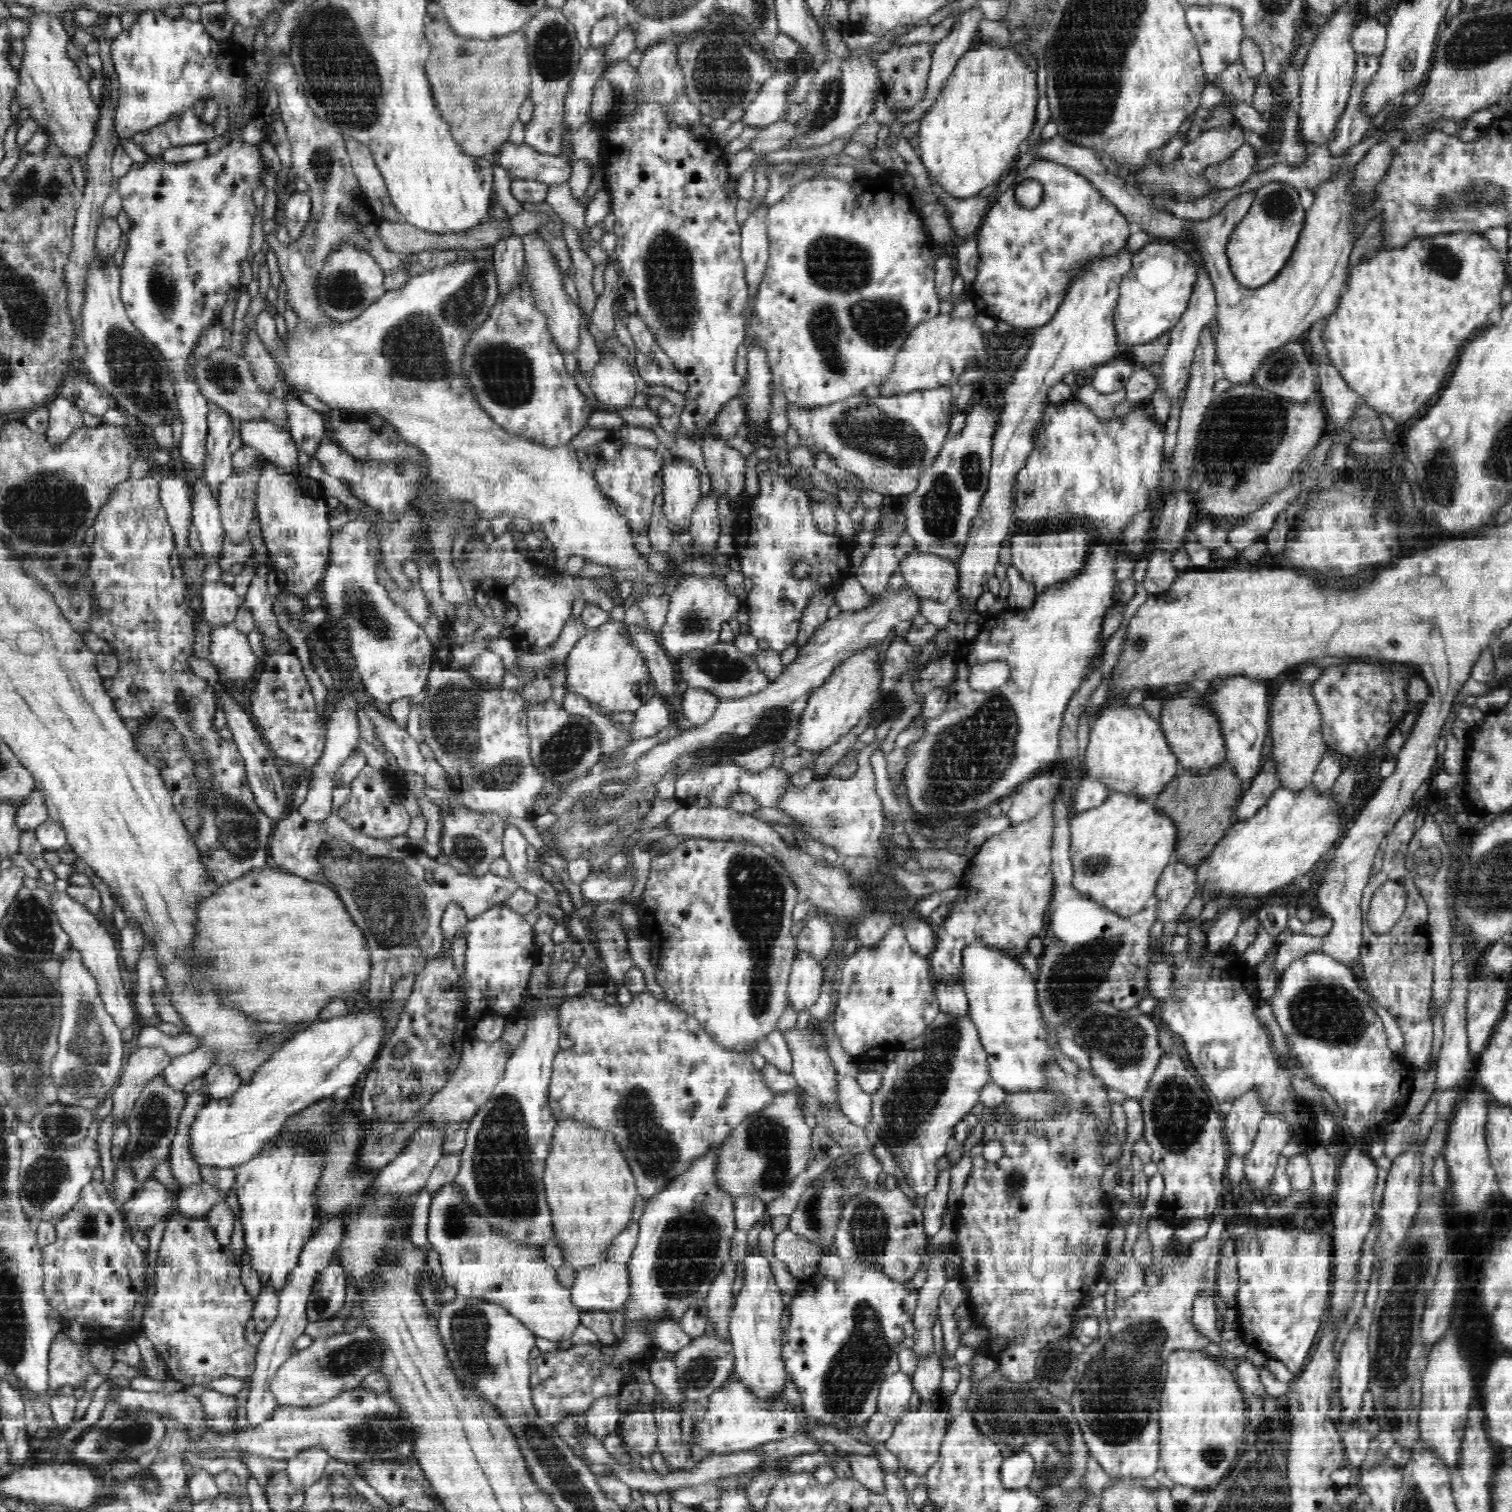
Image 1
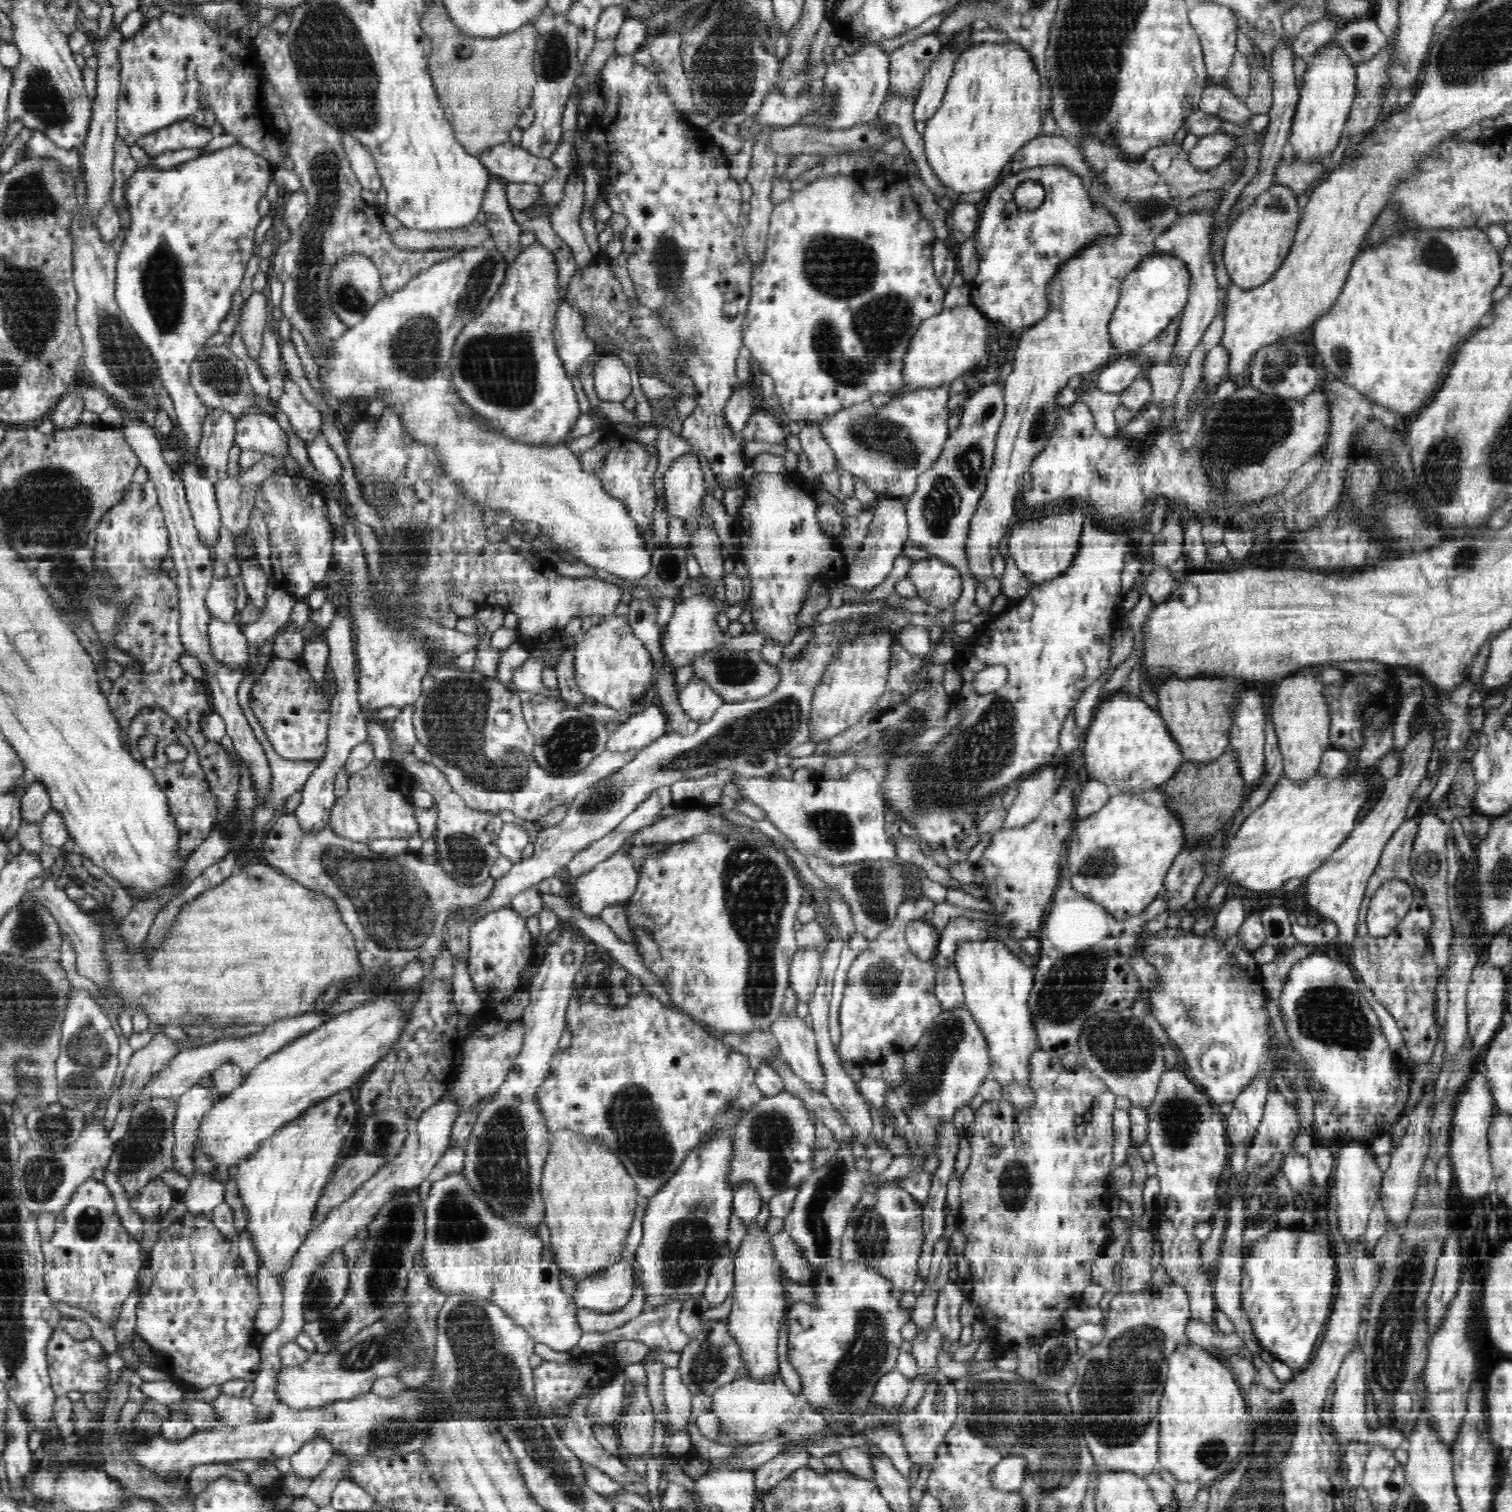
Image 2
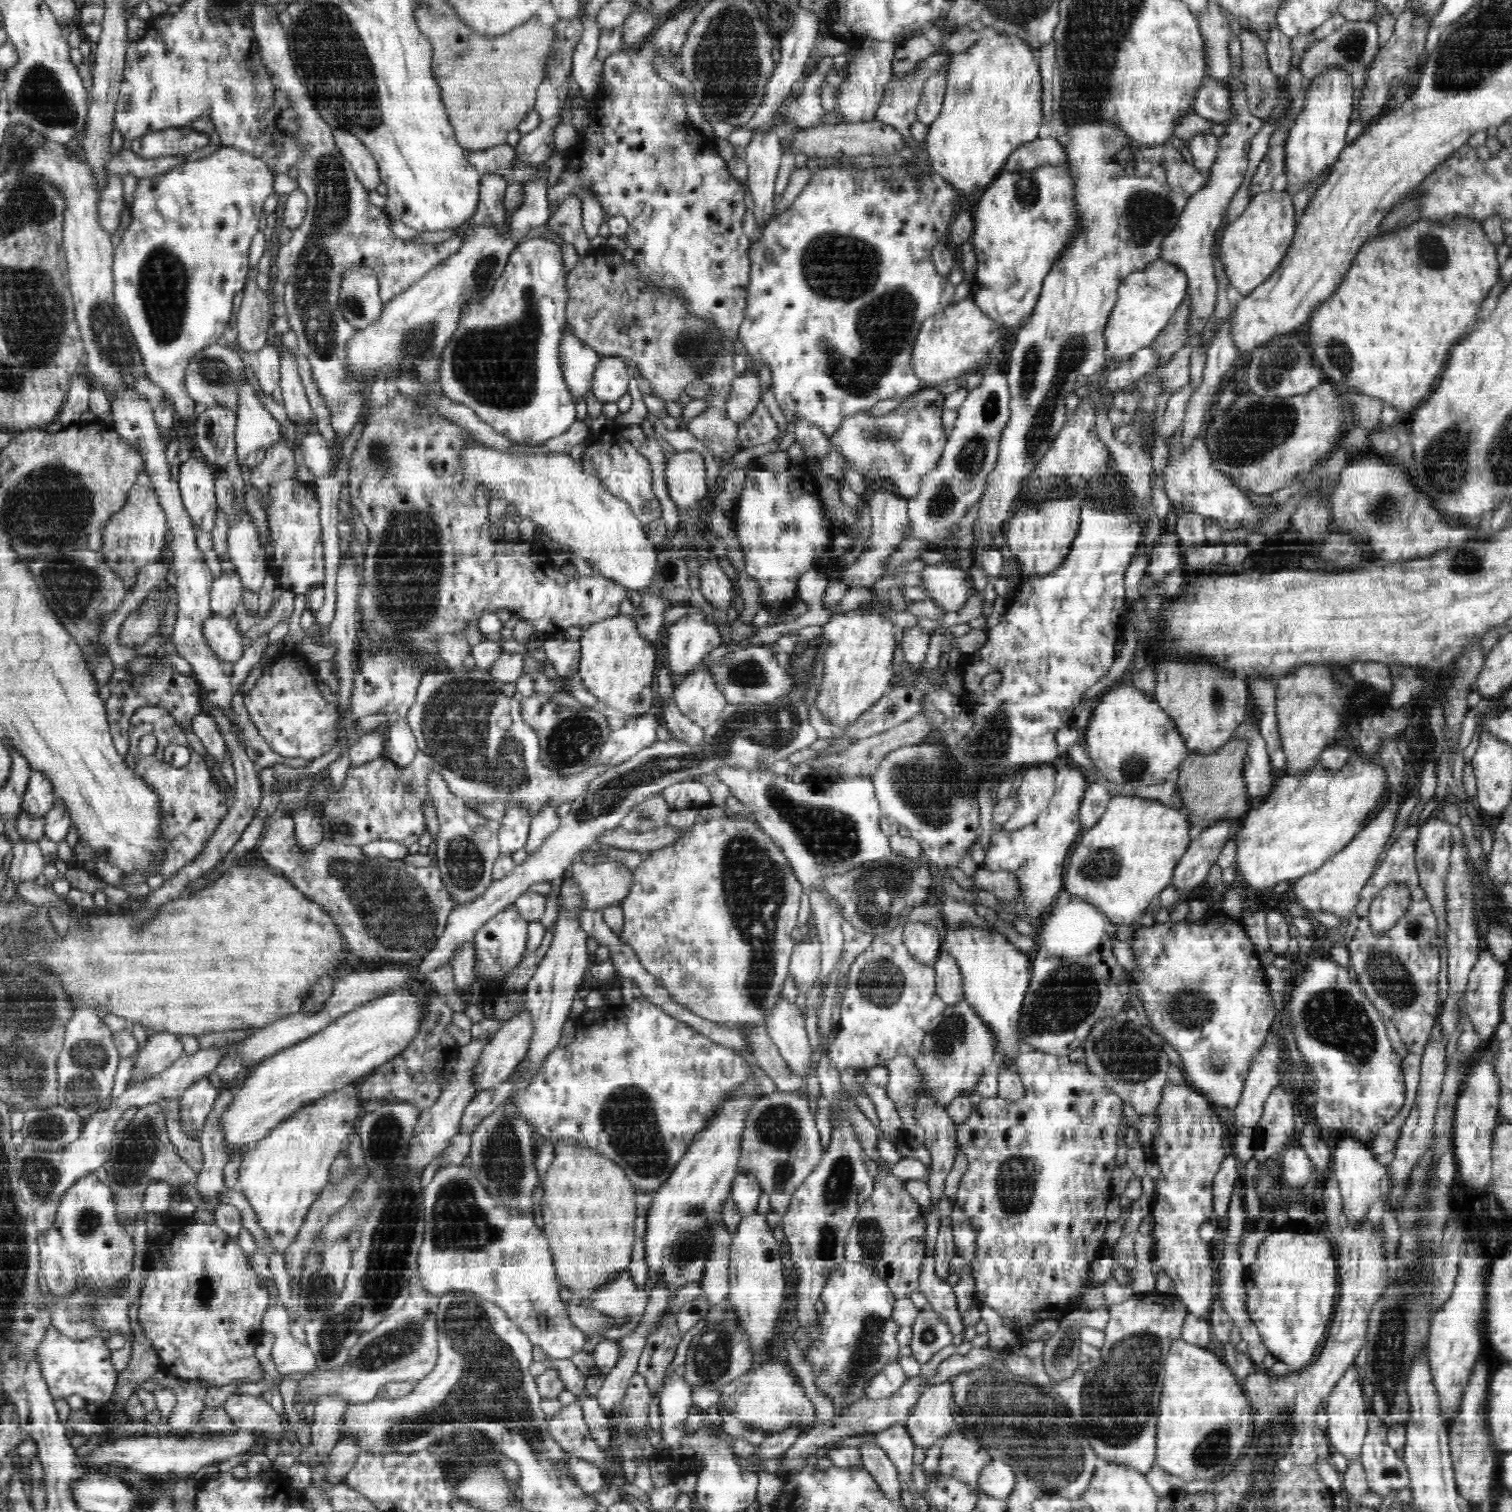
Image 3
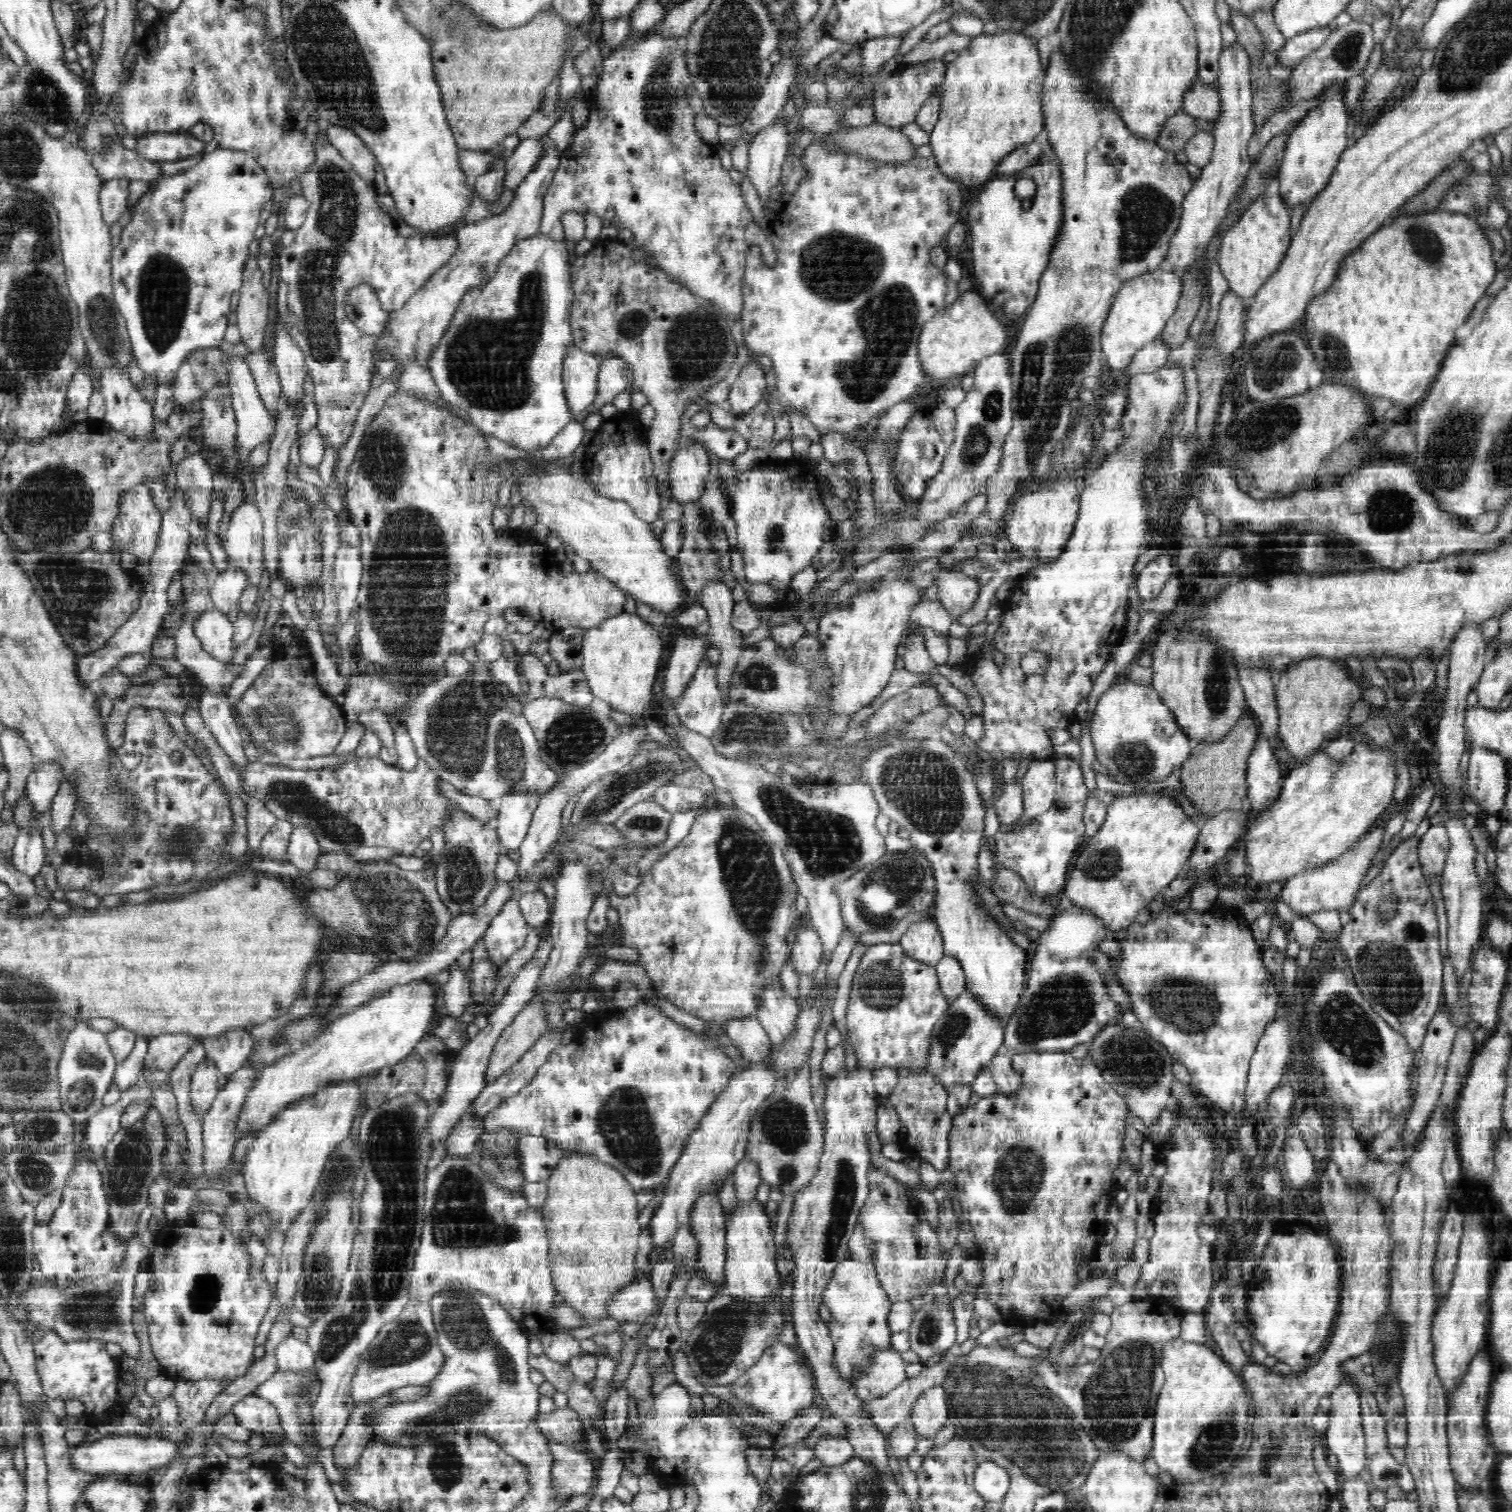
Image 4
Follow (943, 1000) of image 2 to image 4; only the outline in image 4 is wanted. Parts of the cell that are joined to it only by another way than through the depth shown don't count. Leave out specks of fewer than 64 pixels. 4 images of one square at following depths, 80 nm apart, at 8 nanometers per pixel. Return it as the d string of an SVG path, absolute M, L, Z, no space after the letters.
M945 955L935 964L940 991L948 1002L966 990L966 977L958 959Z

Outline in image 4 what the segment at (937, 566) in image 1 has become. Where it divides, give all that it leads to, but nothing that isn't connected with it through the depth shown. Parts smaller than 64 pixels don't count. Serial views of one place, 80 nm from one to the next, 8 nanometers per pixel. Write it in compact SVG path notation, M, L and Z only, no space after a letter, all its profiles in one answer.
M942 570L937 576L934 586L938 592L938 600L953 620L958 620L964 612L972 610L981 588L977 578L947 570Z

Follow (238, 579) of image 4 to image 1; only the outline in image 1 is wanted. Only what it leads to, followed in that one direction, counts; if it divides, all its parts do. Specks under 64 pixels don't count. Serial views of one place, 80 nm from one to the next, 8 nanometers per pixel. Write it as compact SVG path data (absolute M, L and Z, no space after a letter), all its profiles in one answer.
M221 580L203 584L201 603L204 618L211 627L233 623L241 607L241 600L233 585Z

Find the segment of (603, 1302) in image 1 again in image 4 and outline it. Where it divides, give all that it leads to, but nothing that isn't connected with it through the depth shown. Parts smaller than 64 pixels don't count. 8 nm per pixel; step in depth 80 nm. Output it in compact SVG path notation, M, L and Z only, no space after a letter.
M649 1274L623 1287L606 1304L608 1316L618 1321L644 1322L656 1306L657 1297Z

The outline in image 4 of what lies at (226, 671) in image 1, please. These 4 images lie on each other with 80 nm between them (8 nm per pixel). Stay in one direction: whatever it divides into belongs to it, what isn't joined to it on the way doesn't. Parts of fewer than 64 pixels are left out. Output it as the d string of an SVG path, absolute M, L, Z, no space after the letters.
M214 608L213 610L205 610L202 614L196 617L193 631L197 639L201 642L202 648L210 653L216 660L221 662L230 662L233 657L233 643L234 638L234 626L232 622L228 621L226 613L218 611Z

